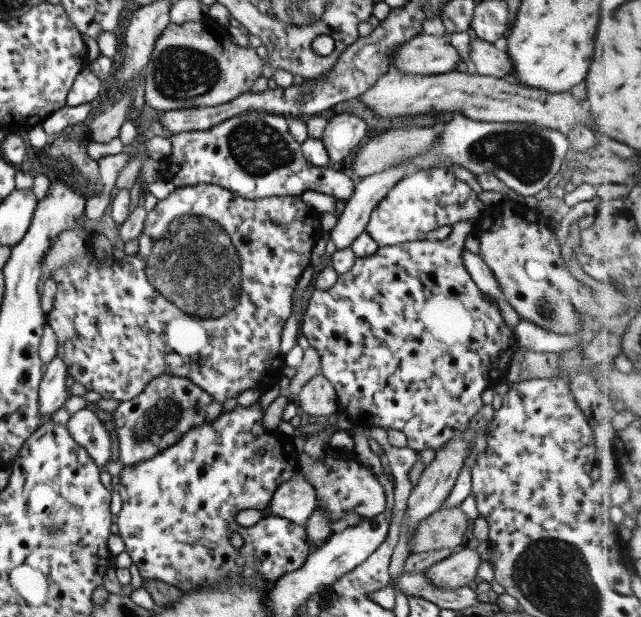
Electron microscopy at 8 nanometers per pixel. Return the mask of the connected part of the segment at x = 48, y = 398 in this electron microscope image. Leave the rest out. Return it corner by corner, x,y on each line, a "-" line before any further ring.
56,355
45,365
45,371
38,384
39,417
47,419
57,409
61,409
61,405
70,396
69,384
67,365

